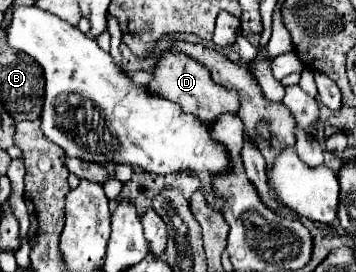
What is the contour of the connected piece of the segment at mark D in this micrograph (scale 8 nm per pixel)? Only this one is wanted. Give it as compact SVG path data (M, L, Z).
M165 51L161 55L161 59L157 61L157 65L153 69L153 79L147 85L147 89L149 89L149 93L157 93L159 97L179 103L185 113L193 113L195 117L199 117L203 121L215 121L223 113L237 113L237 107L239 107L239 99L237 99L235 91L215 85L211 81L209 71L201 63L197 63L191 57L177 53L177 51Z

